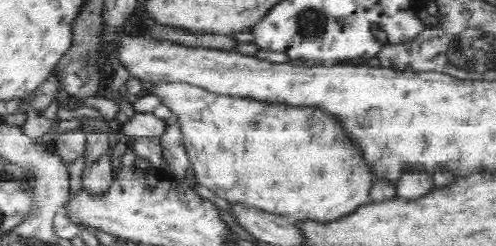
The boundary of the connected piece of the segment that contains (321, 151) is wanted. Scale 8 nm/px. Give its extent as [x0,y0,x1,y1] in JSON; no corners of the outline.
[146,82,375,219]

